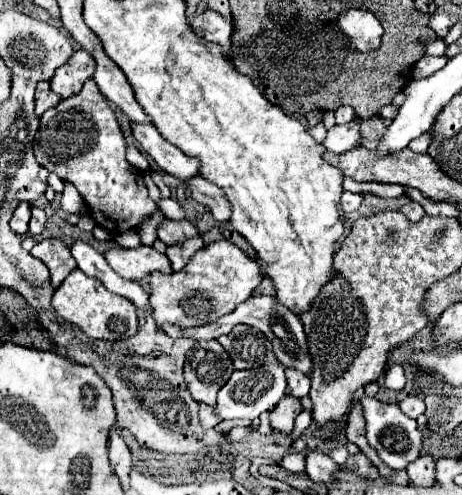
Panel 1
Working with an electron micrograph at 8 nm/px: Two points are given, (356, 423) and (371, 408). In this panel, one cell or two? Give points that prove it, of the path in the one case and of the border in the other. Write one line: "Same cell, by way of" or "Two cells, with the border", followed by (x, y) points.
Two cells, with the border (359, 397), (360, 405), (362, 405), (362, 415), (364, 415), (364, 421), (366, 421), (365, 436), (370, 447), (378, 453), (378, 457)

